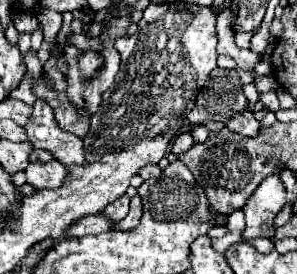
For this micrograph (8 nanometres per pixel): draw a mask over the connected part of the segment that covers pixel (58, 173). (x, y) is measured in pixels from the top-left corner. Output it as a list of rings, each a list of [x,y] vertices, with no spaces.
[[[58,160],[40,164],[40,162],[30,162],[26,168],[26,176],[28,176],[28,184],[32,184],[34,188],[42,190],[42,188],[58,188],[62,186],[64,178],[66,178],[66,166]]]

